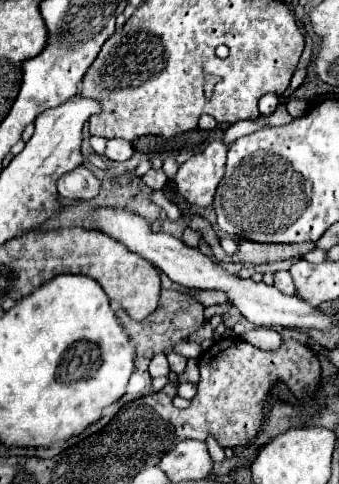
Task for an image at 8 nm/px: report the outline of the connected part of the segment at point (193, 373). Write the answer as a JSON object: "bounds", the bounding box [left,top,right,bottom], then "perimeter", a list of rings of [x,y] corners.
{"bounds":[177,358,199,384],"perimeter":[[[191,358],[191,360],[187,362],[185,372],[179,374],[177,380],[179,380],[179,382],[181,382],[181,380],[187,380],[187,382],[191,382],[191,384],[197,384],[197,382],[199,382],[199,368],[197,368],[197,360],[195,360],[195,358]]]}

